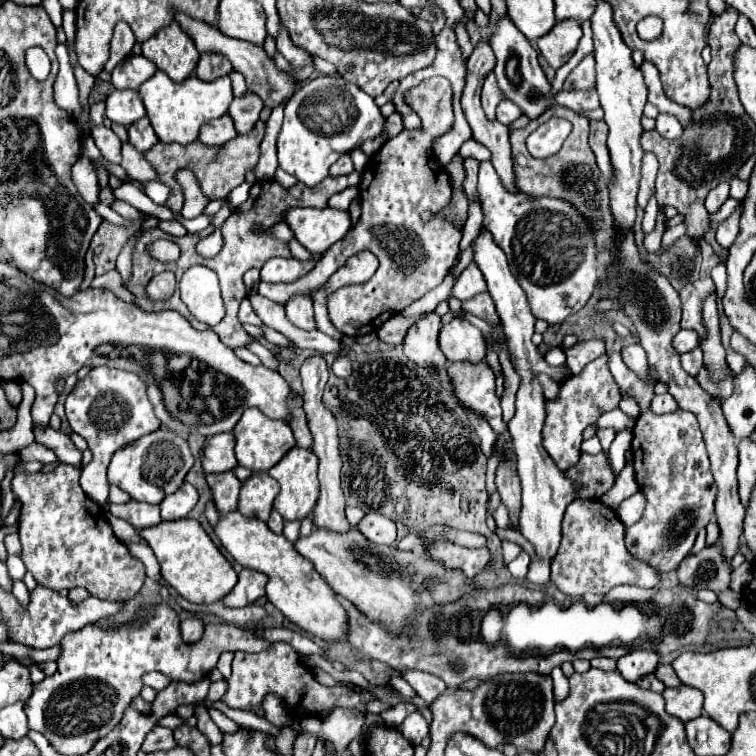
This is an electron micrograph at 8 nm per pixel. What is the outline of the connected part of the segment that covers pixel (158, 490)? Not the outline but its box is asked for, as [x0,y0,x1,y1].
[107,431,193,503]

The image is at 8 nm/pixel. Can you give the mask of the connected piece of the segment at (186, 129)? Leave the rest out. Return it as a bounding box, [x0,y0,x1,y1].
[139,71,233,145]

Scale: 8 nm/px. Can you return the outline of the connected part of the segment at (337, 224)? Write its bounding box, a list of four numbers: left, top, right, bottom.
[285,207,351,255]

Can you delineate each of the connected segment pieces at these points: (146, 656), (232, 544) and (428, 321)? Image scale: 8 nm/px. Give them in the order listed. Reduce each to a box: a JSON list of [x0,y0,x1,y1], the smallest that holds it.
[[25,605,269,755],[213,511,345,641],[403,311,447,367]]

